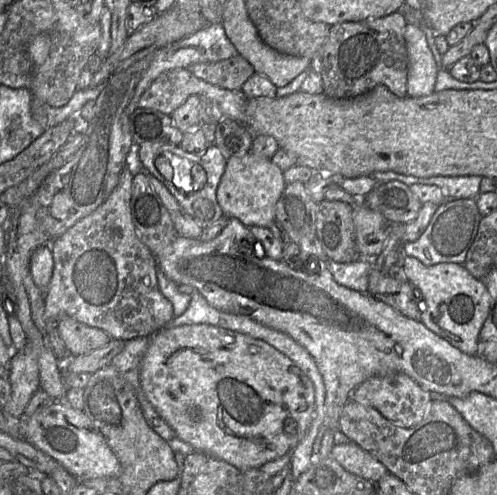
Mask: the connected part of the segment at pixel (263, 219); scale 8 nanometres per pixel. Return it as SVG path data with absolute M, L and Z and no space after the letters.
M250 151L243 156L232 156L227 159L224 174L216 191L216 198L224 216L237 218L248 228L269 227L275 219L275 205L285 186L283 171L271 159L257 156Z

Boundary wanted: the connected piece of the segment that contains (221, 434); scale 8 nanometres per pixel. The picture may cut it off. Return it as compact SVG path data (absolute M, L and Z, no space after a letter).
M210 324L164 327L154 333L141 361L140 381L147 399L174 430L178 438L191 445L196 451L223 460L241 471L260 468L264 464L284 456L289 451L293 451L304 437L315 410L314 385L290 358L261 339Z

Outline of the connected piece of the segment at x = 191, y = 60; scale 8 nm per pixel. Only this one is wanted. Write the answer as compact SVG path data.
M222 23L208 24L193 35L160 48L153 53L147 69L144 71L140 81L136 85L134 95L127 108L127 114L130 116L135 109L139 107L140 97L160 74L172 69L188 68L193 64L214 63L237 55L239 55L239 53L227 37Z

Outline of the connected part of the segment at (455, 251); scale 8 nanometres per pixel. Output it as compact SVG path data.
M475 198L446 199L438 206L421 236L415 241L402 244L402 253L417 258L426 266L438 263L463 264L477 235L481 218Z

